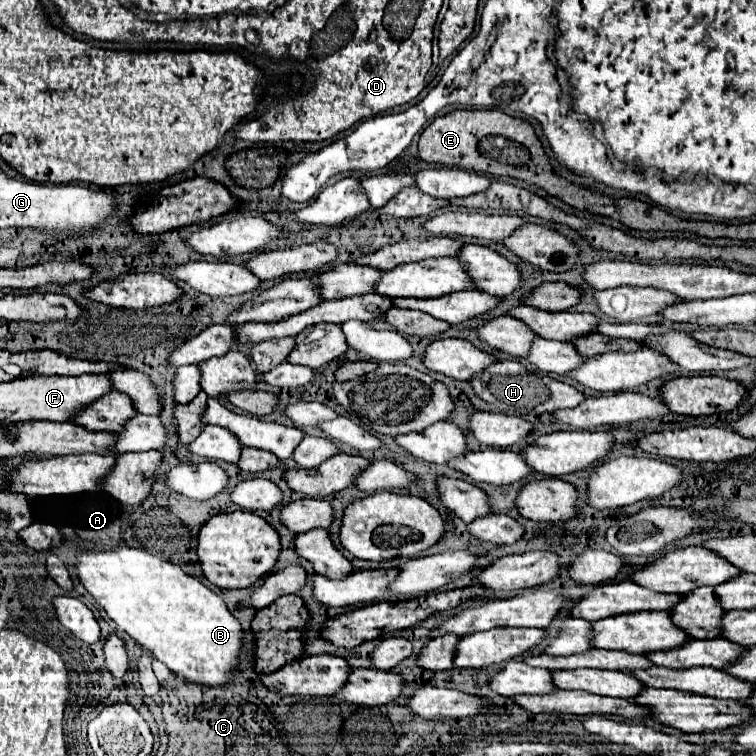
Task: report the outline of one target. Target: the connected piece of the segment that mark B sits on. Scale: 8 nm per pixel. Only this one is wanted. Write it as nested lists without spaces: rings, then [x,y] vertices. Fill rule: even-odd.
[[[117,546],[93,554],[79,554],[75,568],[79,582],[99,602],[107,616],[137,644],[153,652],[155,658],[161,660],[177,676],[205,686],[225,686],[225,682],[235,674],[233,668],[239,658],[239,648],[243,646],[241,624],[235,616],[231,616],[221,596],[211,592],[197,578],[185,574],[181,566],[139,548]]]

